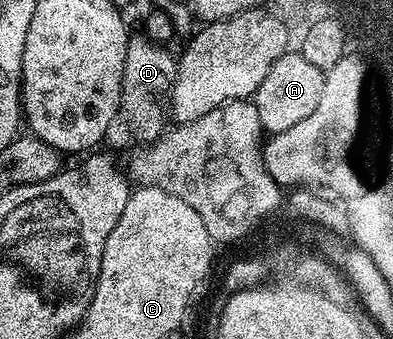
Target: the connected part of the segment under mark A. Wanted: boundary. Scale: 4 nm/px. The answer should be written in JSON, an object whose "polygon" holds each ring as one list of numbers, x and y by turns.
{"polygon":[[288,50,268,70,264,82,260,82,257,92,252,97,252,103,258,107,262,127,267,133,273,134,292,130,298,122,304,122,315,112,322,102,326,90,327,73,312,65,302,56,301,51]]}

